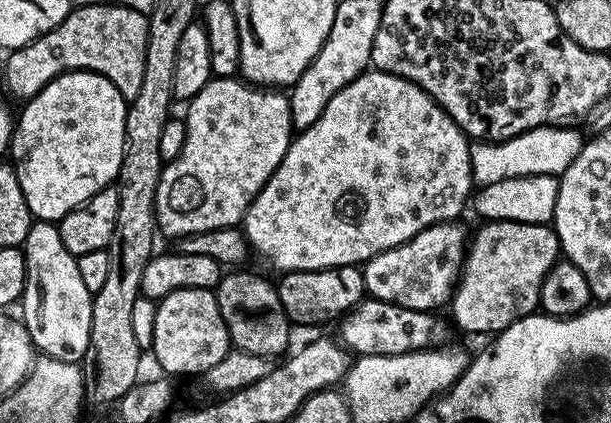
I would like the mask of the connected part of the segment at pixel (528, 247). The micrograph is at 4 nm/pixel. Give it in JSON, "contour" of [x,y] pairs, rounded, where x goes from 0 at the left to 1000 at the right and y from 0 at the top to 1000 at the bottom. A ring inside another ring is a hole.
{"contour":[[[794,522],[781,553],[773,553],[761,591],[761,624],[755,631],[755,650],[741,686],[738,759],[761,787],[822,787],[836,764],[856,759],[866,742],[881,738],[885,716],[889,660],[912,624],[920,605],[918,577],[912,551],[899,532],[876,527],[849,527],[848,522]]]}

